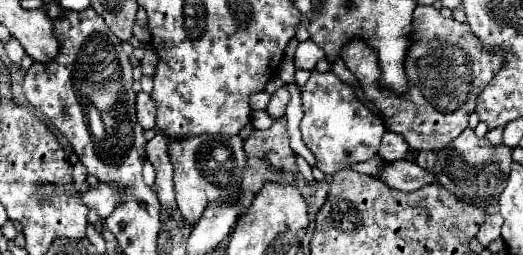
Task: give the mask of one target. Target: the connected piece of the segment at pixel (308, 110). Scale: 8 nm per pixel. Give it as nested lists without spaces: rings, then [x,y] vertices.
[[[311,72],[309,82],[301,92],[303,100],[303,120],[301,120],[301,136],[307,148],[313,152],[317,160],[317,168],[333,176],[335,172],[349,168],[349,164],[365,162],[373,158],[379,150],[381,138],[385,134],[385,126],[379,116],[369,112],[357,98],[351,86],[343,84],[333,72]]]

